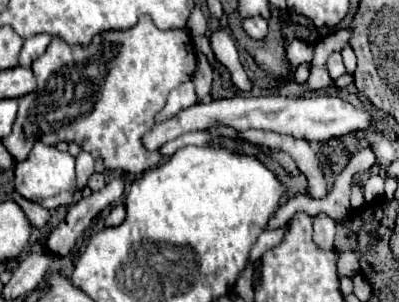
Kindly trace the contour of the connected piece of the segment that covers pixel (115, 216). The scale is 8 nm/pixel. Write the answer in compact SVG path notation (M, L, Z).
M115 205L111 209L111 213L105 217L105 227L117 227L119 223L123 223L125 219L125 207L123 205Z

